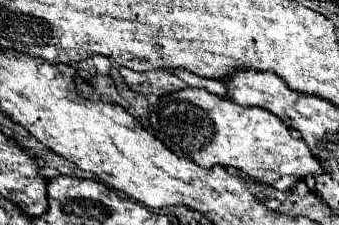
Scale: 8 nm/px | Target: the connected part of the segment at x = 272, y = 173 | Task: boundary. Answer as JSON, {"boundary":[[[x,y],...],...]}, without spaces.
{"boundary":[[[186,87],[182,91],[152,101],[150,127],[154,135],[178,157],[188,157],[196,165],[236,167],[244,175],[268,183],[280,191],[290,191],[308,175],[322,175],[320,161],[310,153],[304,139],[294,135],[276,115],[262,107],[242,107],[206,89]]]}

